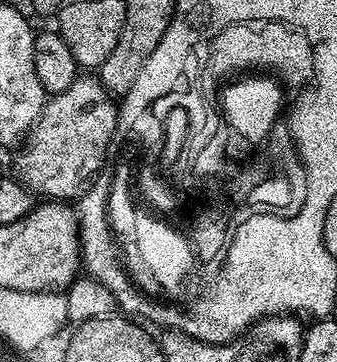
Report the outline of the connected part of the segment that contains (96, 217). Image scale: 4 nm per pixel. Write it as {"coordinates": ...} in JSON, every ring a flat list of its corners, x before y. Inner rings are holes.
{"coordinates":[[95,183,89,190,83,192,76,204,78,237,82,243,82,268,85,275,89,279,95,280,97,284,103,284,109,290,119,313,125,314,130,318,137,318,142,322,151,320,154,324,163,324,163,329,181,332,186,328,186,324,182,324,178,320,180,312,179,309,176,310,173,308,175,306,173,303,159,303,157,299,151,298,148,295,142,300,138,300,139,289,136,287,134,281,130,279,129,271,120,251,120,245,114,233,110,231,108,202,106,201,108,195,107,185,105,183,97,184]]}

